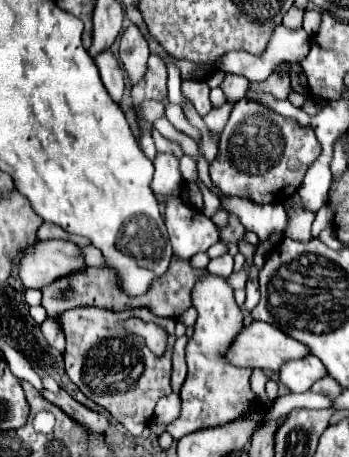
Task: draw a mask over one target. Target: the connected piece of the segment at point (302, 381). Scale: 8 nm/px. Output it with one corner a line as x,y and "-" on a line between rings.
306,355
304,359
286,361
278,371
280,383
284,383
292,393
308,391
310,383
318,381
322,375
326,375
326,369
322,361
314,355

